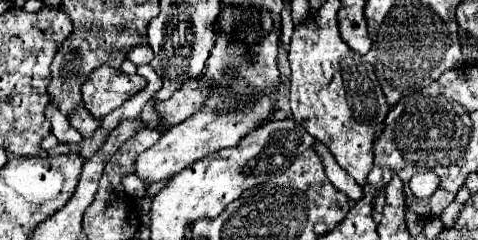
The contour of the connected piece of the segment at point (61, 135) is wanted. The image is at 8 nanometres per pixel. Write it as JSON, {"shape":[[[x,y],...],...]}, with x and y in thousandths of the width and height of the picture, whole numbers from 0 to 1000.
{"shape":[[[100,438],[100,454],[96,454],[96,496],[109,513],[109,554],[117,563],[117,579],[126,596],[138,596],[138,604],[167,604],[172,596],[176,571],[159,538],[151,538],[142,488],[134,488],[109,438]]]}

